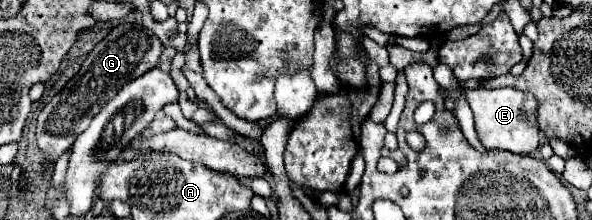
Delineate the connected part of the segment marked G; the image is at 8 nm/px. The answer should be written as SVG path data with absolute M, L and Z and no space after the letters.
M121 23L113 27L101 43L93 47L93 51L87 55L77 75L67 83L71 87L65 87L61 93L57 93L37 117L35 135L37 135L39 151L43 153L45 159L41 177L45 179L53 177L55 159L59 159L73 145L77 135L85 131L85 127L89 127L97 111L101 111L101 107L109 103L109 99L113 99L113 95L117 95L117 91L125 83L157 67L161 51L163 45L159 37L151 33L147 27L143 27L141 23Z

